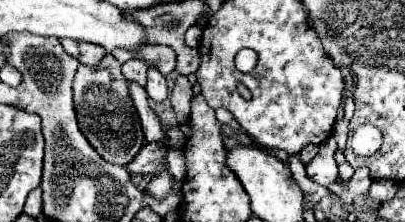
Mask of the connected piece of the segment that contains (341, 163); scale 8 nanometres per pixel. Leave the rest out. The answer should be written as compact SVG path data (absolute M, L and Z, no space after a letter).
M337 150L335 160L337 160L337 166L339 166L339 176L341 176L341 180L349 180L349 178L353 176L353 168L351 168L351 164L347 164L347 160L345 160L343 152L339 152L339 150Z

